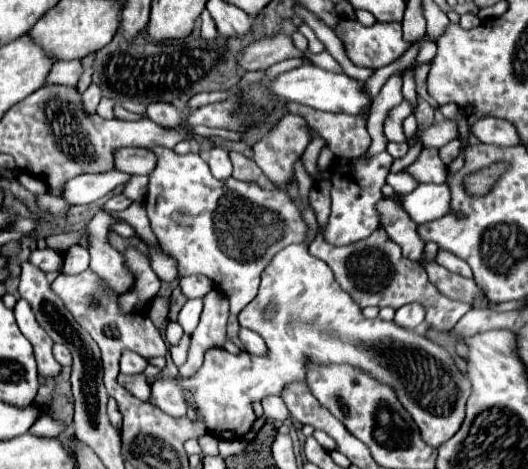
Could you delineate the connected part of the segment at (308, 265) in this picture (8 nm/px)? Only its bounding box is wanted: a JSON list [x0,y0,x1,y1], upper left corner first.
[149,245,471,447]

